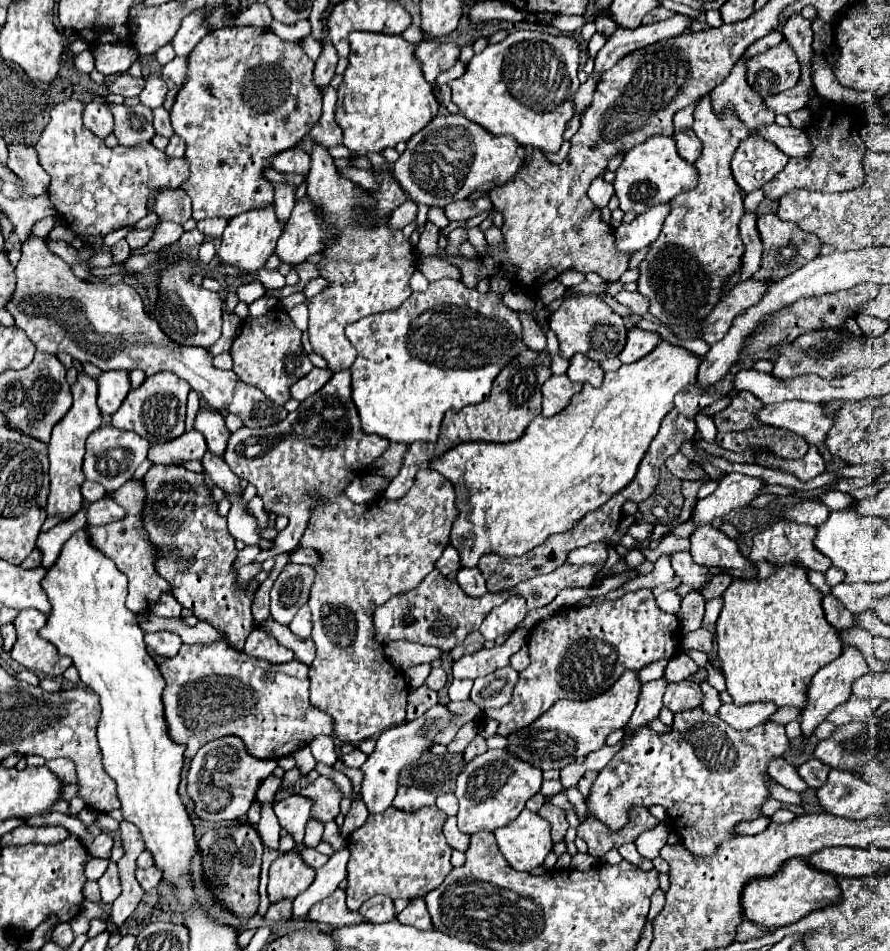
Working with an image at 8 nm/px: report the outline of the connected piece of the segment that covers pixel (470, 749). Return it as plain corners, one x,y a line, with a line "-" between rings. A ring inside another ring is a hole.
477,735
473,741
467,746
467,749
462,753
465,760
470,761
476,756
485,753
487,750
486,740

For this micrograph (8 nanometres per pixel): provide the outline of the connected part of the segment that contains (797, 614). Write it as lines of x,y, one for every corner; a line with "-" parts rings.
785,565
765,581
733,579
729,589
723,593
723,599
725,605
717,619
717,657
727,681
727,693
733,697
733,705
775,703
777,707
791,705
805,711
807,687
813,673
837,659
843,651
843,641
837,635
837,629
833,629
823,615
821,591
807,581
805,569
799,565

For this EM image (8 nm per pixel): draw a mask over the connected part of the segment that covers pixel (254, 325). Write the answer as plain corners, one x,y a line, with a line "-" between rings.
277,307
257,319
245,321
245,327
241,327
241,333
231,347
233,371
237,371
245,383
261,389
277,405
285,405
291,397
289,387
315,367
309,355
303,351
301,335
303,331
295,327
287,311

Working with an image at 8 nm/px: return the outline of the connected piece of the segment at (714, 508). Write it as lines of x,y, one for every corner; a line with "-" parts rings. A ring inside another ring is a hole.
729,473
719,483
715,493
697,501
697,507
693,509
693,517
689,521
677,525
671,533
677,537
689,539
699,525
707,525
717,517
727,517
735,509
749,507
749,503
755,497
759,497
763,487
767,487
767,483
759,477

